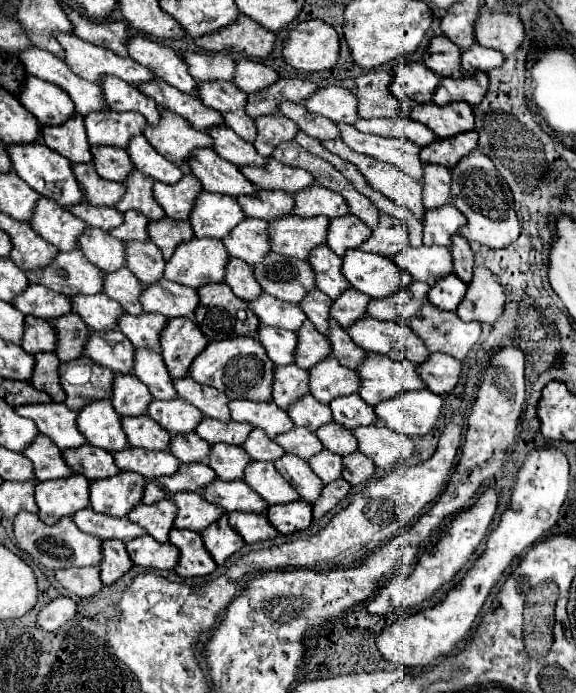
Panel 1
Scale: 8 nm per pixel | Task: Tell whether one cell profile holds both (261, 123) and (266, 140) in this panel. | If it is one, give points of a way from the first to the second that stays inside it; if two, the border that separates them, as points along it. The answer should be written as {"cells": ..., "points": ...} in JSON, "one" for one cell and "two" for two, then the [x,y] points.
{"cells":"one","points":[[263,132]]}

